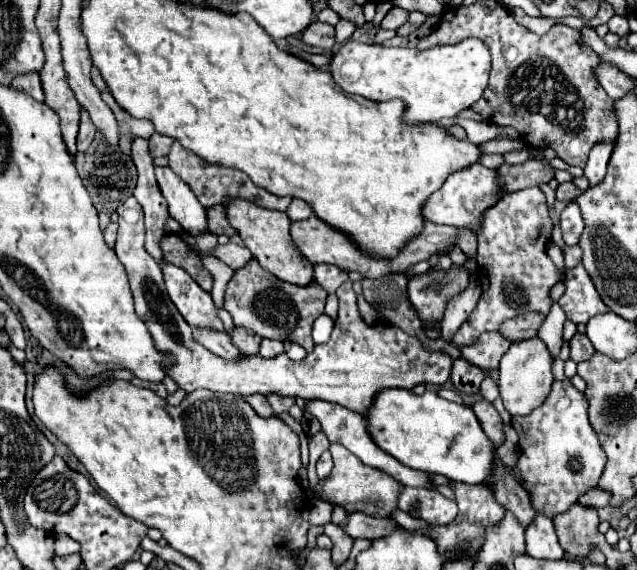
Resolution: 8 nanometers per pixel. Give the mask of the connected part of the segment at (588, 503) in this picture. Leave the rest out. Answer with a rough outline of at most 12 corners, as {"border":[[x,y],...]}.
{"border":[[594,487],[580,503],[584,507],[606,507],[610,493]]}

